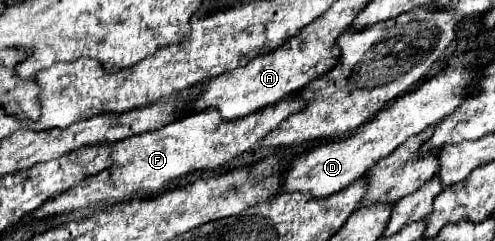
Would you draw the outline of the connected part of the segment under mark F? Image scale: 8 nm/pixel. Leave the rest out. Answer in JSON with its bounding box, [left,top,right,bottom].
[33,95,305,219]

